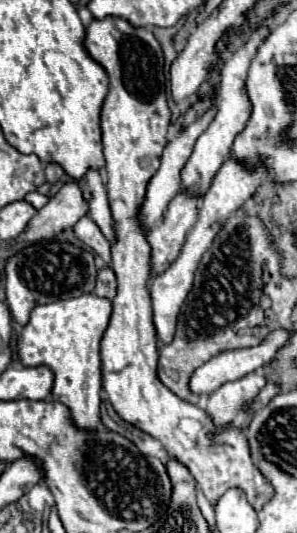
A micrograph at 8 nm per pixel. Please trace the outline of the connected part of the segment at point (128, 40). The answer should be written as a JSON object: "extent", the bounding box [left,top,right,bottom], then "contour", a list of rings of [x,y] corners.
{"extent":[84,17,272,511],"contour":[[[106,17],[102,21],[92,21],[86,29],[86,41],[84,41],[88,53],[92,59],[96,59],[110,77],[110,89],[102,103],[100,111],[100,127],[102,127],[102,147],[104,147],[104,159],[106,159],[106,173],[108,173],[108,201],[114,217],[114,229],[116,229],[116,243],[112,247],[112,269],[118,279],[118,293],[112,301],[112,317],[108,323],[108,329],[102,337],[100,345],[100,357],[102,357],[102,387],[108,393],[108,401],[114,405],[116,413],[132,423],[134,427],[142,429],[144,433],[152,435],[154,439],[162,441],[166,451],[184,463],[194,479],[198,481],[198,487],[204,491],[206,499],[214,505],[220,495],[230,489],[238,487],[244,489],[248,495],[248,501],[258,511],[266,501],[272,497],[272,487],[266,481],[266,477],[254,467],[250,457],[248,439],[242,431],[242,427],[228,427],[214,439],[208,439],[208,431],[212,429],[212,421],[204,409],[198,409],[196,405],[182,401],[178,395],[174,395],[160,379],[158,379],[158,339],[152,323],[152,305],[150,305],[150,245],[146,241],[146,227],[138,223],[138,207],[142,205],[142,199],[146,195],[146,187],[150,177],[160,167],[160,155],[168,141],[168,127],[170,127],[170,109],[166,101],[164,91],[164,53],[160,43],[154,39],[154,35],[148,29],[134,29],[130,23],[126,23],[120,17]]]}

